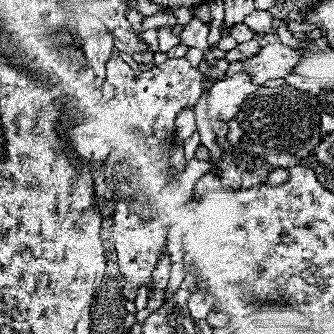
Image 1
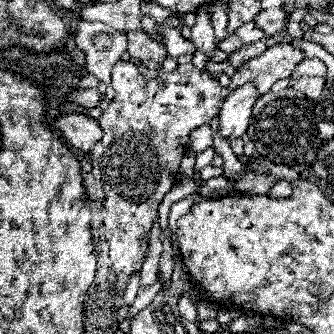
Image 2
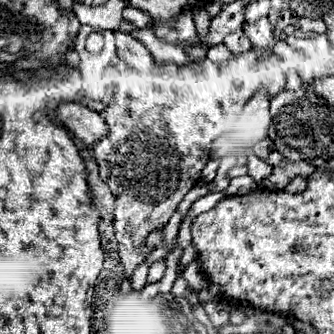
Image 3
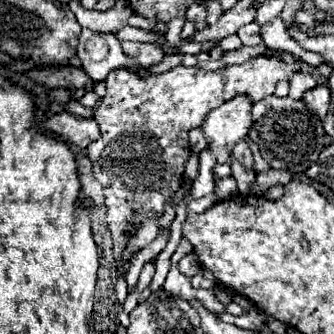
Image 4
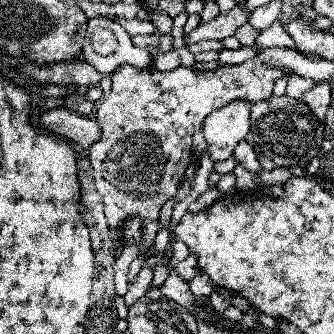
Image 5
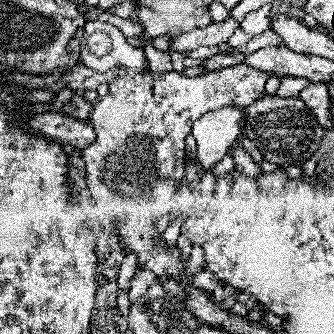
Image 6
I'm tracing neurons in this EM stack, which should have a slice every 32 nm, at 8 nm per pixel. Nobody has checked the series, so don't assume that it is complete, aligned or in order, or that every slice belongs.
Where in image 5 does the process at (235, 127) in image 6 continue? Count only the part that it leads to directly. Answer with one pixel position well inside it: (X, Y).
(226, 128)

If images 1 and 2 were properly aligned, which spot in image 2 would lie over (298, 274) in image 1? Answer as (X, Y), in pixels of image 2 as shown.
(303, 287)

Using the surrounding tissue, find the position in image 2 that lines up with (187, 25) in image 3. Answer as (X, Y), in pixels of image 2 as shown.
(203, 18)

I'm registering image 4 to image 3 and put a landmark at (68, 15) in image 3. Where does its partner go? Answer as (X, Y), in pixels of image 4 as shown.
(66, 16)

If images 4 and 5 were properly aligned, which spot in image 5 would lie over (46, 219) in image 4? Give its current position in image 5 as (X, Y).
(47, 221)

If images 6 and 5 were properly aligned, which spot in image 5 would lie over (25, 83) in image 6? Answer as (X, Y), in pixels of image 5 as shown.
(29, 76)

